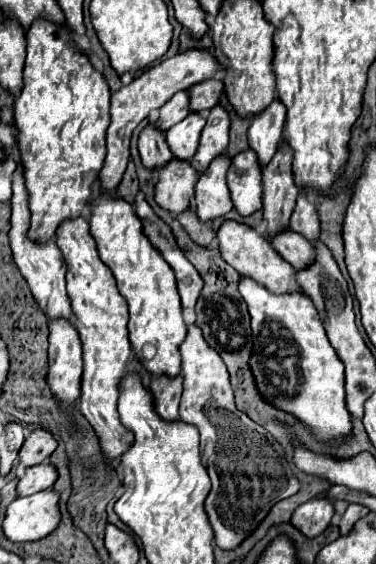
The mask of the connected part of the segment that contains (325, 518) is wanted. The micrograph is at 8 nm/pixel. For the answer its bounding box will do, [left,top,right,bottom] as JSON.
[291,498,335,538]

